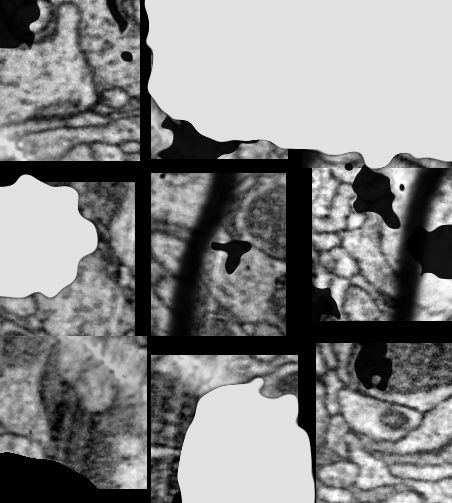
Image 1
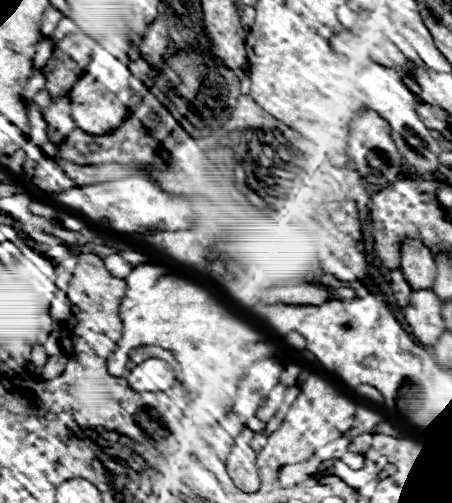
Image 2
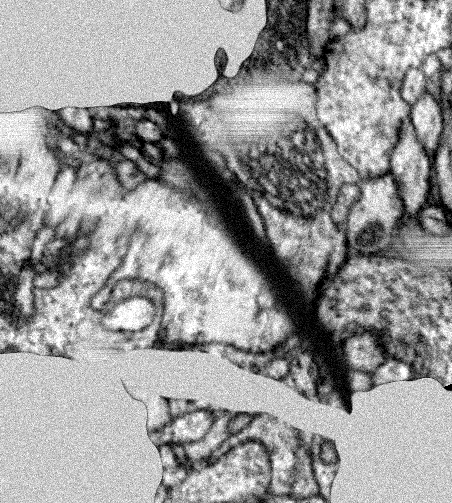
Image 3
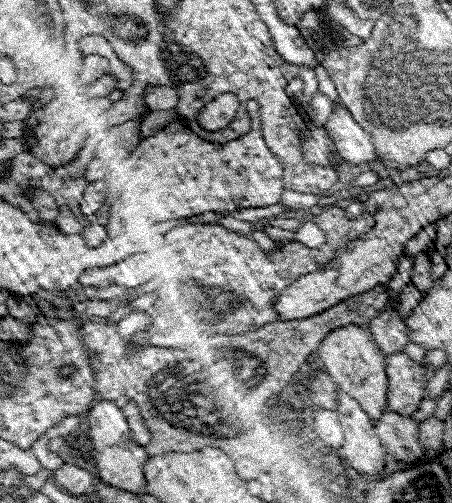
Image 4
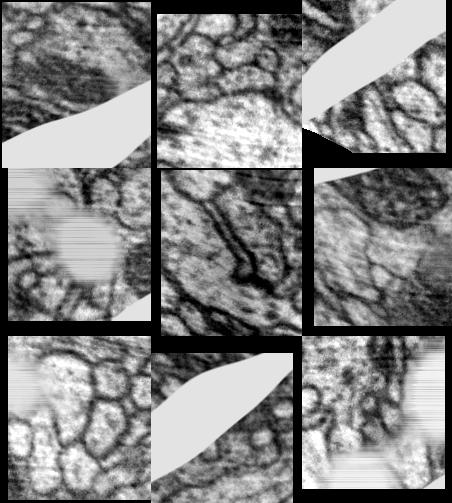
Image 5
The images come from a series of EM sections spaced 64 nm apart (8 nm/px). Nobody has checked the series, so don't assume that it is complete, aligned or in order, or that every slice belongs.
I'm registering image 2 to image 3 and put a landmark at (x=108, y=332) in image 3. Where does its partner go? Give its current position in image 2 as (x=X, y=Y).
(x=137, y=395)

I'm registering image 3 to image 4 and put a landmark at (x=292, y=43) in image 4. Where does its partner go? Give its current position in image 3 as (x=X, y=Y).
(x=20, y=315)

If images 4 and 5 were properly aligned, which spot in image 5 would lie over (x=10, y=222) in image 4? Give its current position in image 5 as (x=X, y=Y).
(x=226, y=252)

